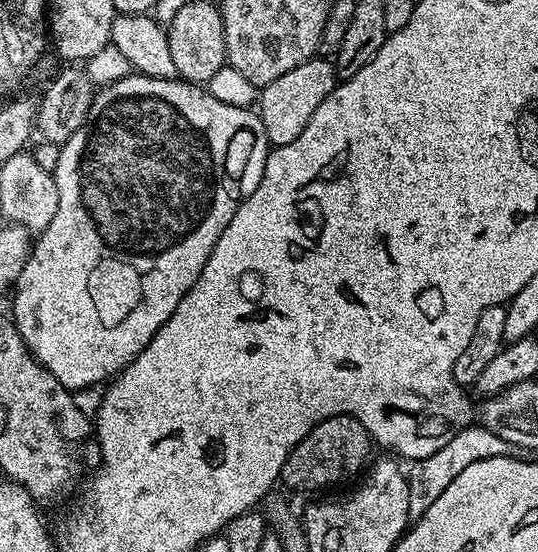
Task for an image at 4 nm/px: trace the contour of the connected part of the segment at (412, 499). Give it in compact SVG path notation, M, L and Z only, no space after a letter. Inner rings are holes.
M472 423L466 429L455 430L453 439L449 439L449 443L441 447L441 451L433 451L433 455L414 462L410 466L411 469L406 474L409 491L409 517L418 519L421 515L425 515L425 511L433 507L433 502L439 498L441 491L445 491L445 487L449 487L449 483L453 483L453 479L457 479L457 475L461 475L461 471L469 467L469 463L481 463L481 459L505 457L512 452L512 449L512 445L505 443L501 435L493 435L493 431L486 429L482 423Z

